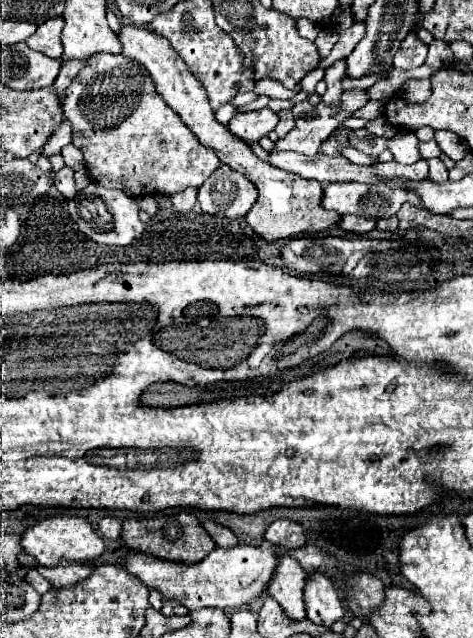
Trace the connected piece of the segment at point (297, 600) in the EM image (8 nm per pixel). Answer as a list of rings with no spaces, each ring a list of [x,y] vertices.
[[[283,555],[273,571],[273,577],[267,585],[267,593],[283,607],[283,611],[291,619],[305,619],[305,603],[303,603],[303,587],[307,573],[299,565],[299,561]]]

